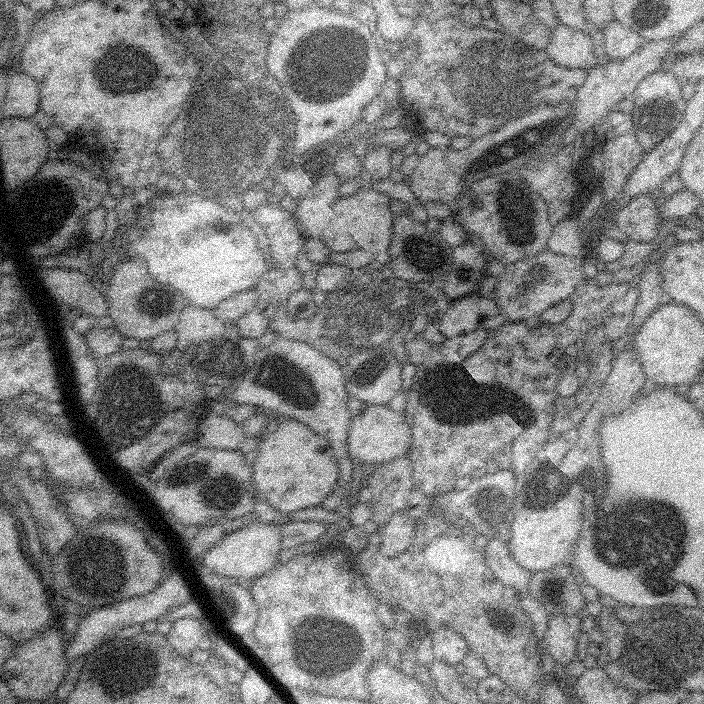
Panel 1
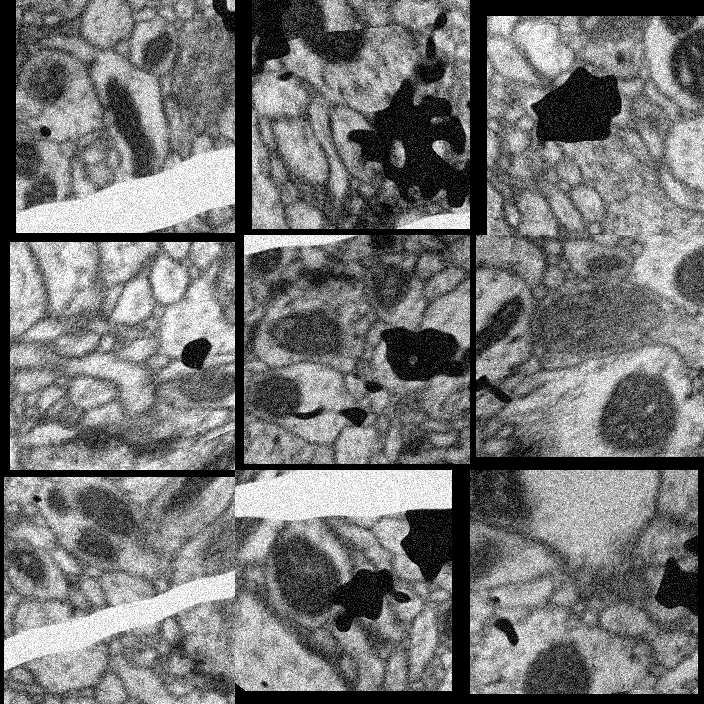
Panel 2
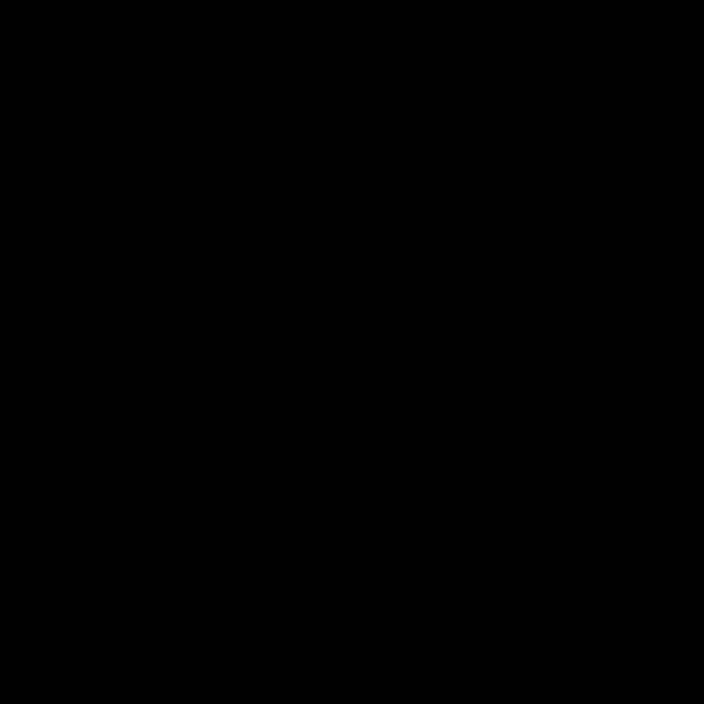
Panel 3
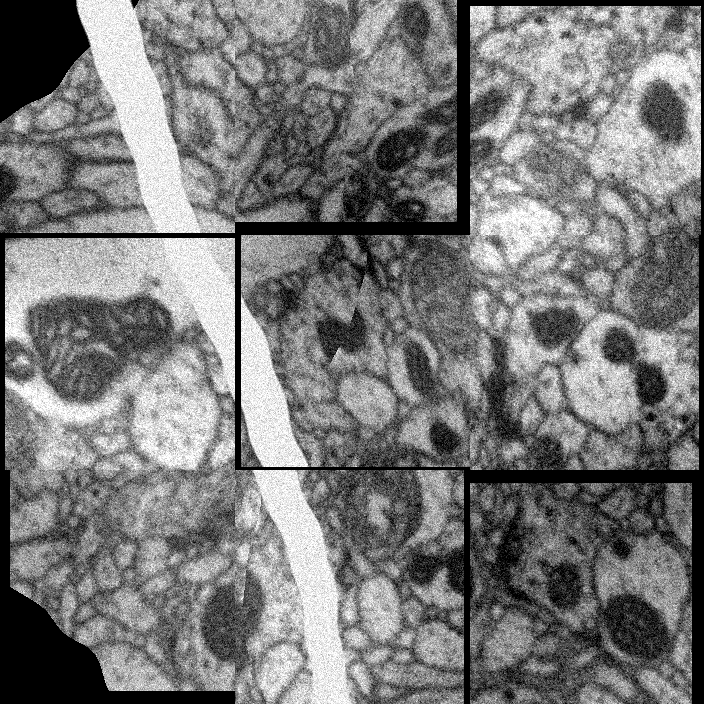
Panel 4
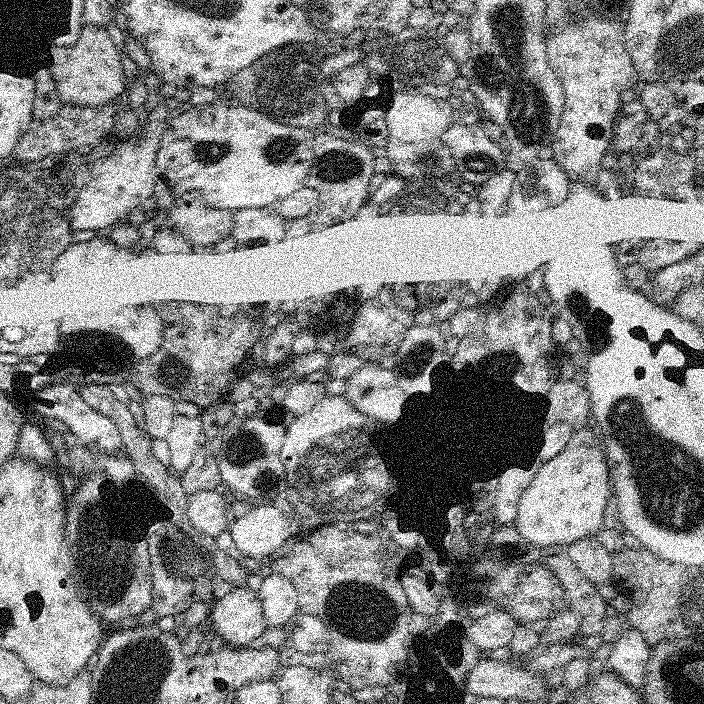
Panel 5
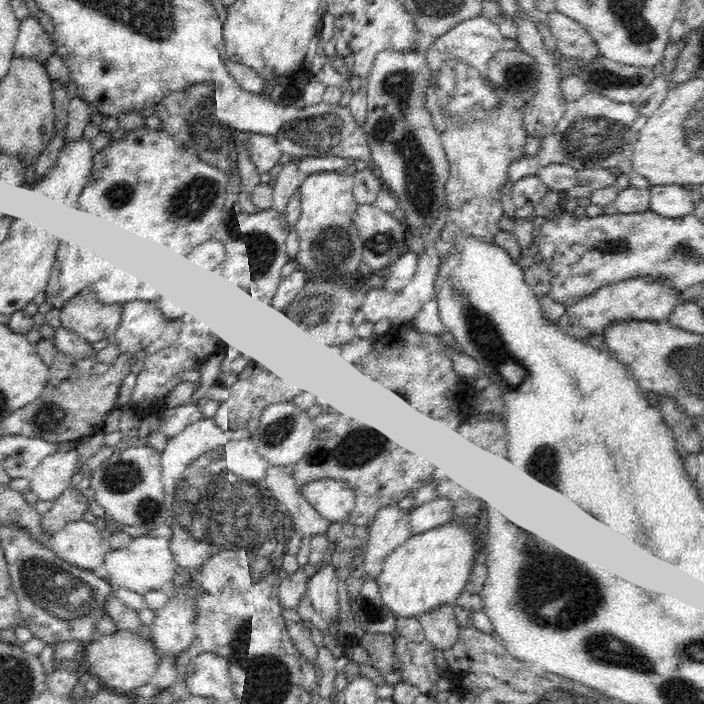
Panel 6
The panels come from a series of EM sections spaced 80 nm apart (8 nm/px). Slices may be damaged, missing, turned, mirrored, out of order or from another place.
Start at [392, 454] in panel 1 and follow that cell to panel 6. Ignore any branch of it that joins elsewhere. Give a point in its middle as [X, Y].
[333, 500]

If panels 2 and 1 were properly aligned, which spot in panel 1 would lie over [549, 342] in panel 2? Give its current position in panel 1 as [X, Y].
[193, 176]

